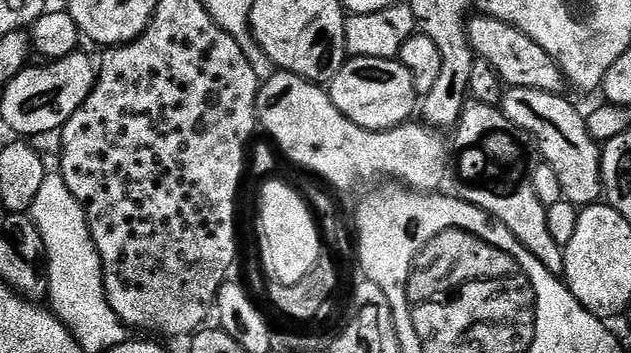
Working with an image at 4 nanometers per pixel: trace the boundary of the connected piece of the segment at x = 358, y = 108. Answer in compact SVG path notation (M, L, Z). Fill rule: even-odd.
M350 57L328 84L330 100L356 125L369 131L387 131L399 127L415 114L419 95L412 85L412 73L397 59Z

